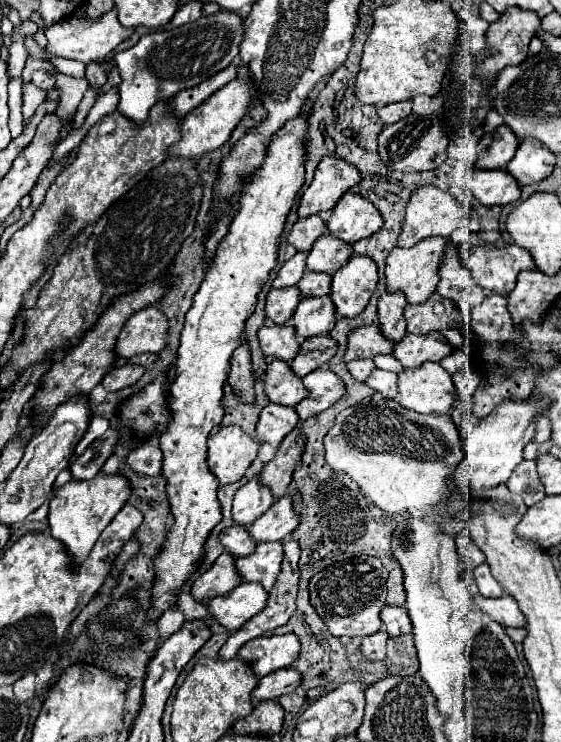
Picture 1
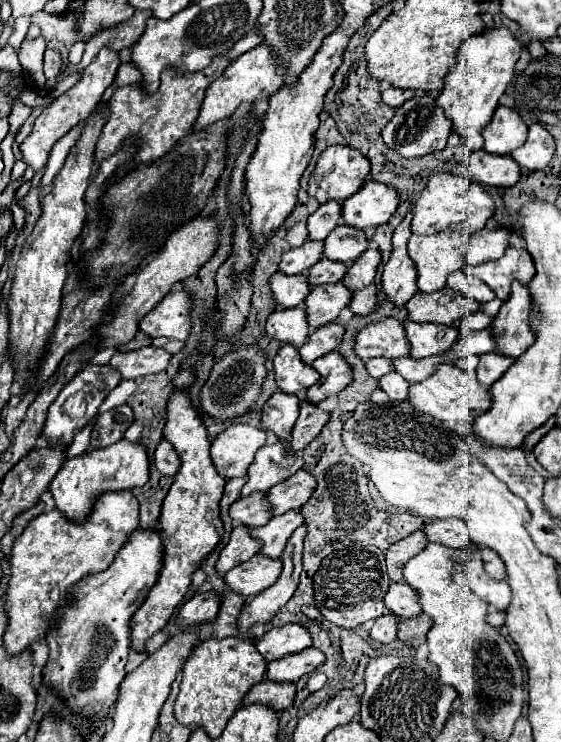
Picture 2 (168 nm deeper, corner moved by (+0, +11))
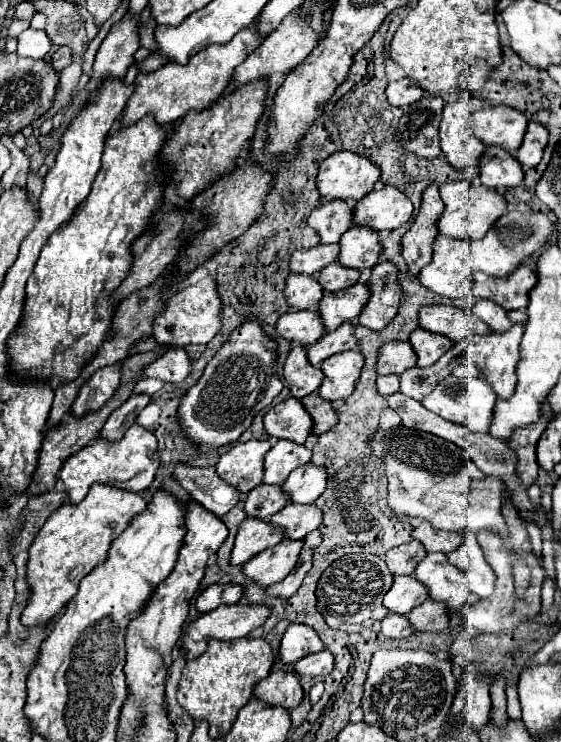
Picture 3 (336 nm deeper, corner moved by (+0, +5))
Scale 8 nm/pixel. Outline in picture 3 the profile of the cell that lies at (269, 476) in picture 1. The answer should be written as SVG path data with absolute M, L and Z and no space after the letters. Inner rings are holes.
M312 392L306 398L302 398L302 404L314 420L314 436L328 432L336 424L336 410L318 392Z

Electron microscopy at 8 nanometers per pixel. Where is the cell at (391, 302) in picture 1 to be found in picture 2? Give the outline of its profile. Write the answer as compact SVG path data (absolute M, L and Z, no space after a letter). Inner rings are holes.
M408 212L408 216L396 226L392 236L394 250L382 272L382 290L388 300L394 300L396 306L404 306L418 290L414 262L406 254L406 242L412 236L410 220L412 220L412 214Z

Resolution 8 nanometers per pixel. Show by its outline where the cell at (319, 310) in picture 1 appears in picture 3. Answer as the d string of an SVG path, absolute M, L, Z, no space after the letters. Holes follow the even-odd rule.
M362 282L340 292L324 294L324 298L320 300L320 316L324 320L326 332L332 332L340 324L350 322L352 318L358 318L368 298L370 298L370 288L368 284L362 284Z

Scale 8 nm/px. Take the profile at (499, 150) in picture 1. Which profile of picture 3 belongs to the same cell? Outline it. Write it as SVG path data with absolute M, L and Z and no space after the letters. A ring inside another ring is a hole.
M492 106L470 116L470 130L486 146L500 146L510 154L516 154L520 148L526 126L526 116L510 106Z

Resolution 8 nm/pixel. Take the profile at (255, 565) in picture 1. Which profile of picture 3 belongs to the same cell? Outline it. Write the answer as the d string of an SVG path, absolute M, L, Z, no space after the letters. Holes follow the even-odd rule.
M290 502L280 512L276 512L270 522L284 526L286 538L304 538L308 532L316 530L322 524L322 510L318 510L314 504L298 506Z

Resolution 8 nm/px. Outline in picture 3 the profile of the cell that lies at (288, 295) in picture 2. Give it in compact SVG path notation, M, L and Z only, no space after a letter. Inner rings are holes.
M290 274L286 280L286 298L292 310L314 310L322 300L324 290L314 276Z

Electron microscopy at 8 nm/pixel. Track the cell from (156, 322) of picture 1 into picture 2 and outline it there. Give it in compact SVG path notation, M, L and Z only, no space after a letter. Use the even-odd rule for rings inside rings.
M178 286L176 290L170 290L162 302L158 302L142 320L140 320L140 332L144 332L150 338L166 336L170 340L186 340L188 332L192 328L190 324L190 296Z

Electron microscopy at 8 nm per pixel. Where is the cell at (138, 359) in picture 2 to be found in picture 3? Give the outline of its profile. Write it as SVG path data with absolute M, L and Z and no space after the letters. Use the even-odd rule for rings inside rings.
M170 348L156 362L146 366L146 378L160 378L166 382L182 382L190 374L190 358L184 348Z

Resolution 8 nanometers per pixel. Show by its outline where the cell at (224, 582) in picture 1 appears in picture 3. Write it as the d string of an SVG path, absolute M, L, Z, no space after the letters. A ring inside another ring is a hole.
M246 518L238 528L230 562L234 566L242 566L258 552L276 546L280 540L282 540L282 530L278 530L278 526L270 526L268 520Z

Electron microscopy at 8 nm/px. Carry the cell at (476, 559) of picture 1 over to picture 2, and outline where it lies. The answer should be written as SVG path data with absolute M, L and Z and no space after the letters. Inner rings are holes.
M458 518L436 520L424 526L428 542L440 542L450 548L470 548L470 538L466 532L466 524Z

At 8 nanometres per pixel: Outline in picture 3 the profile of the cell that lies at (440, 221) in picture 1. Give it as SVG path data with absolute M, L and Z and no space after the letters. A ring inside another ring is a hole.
M466 180L448 182L440 186L440 196L446 204L442 218L438 220L438 230L444 236L452 238L484 238L490 226L506 212L506 200L496 190L486 190L486 186L472 186Z

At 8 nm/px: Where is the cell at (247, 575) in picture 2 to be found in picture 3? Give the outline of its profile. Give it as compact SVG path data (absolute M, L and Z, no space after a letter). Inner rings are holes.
M284 538L280 544L250 558L250 562L244 564L244 574L260 586L270 586L278 580L284 580L296 566L302 546L304 540L290 542L290 538Z

